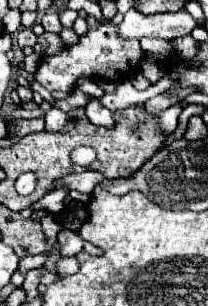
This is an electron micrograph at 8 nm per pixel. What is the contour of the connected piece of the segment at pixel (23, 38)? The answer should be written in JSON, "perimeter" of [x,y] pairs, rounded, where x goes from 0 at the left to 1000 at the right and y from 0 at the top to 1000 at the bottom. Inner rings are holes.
{"perimeter":[[[115,88],[87,101],[77,127],[87,127],[96,160],[115,160],[115,154],[163,154],[163,141],[173,141],[173,114],[154,108],[154,95],[115,95]]]}

